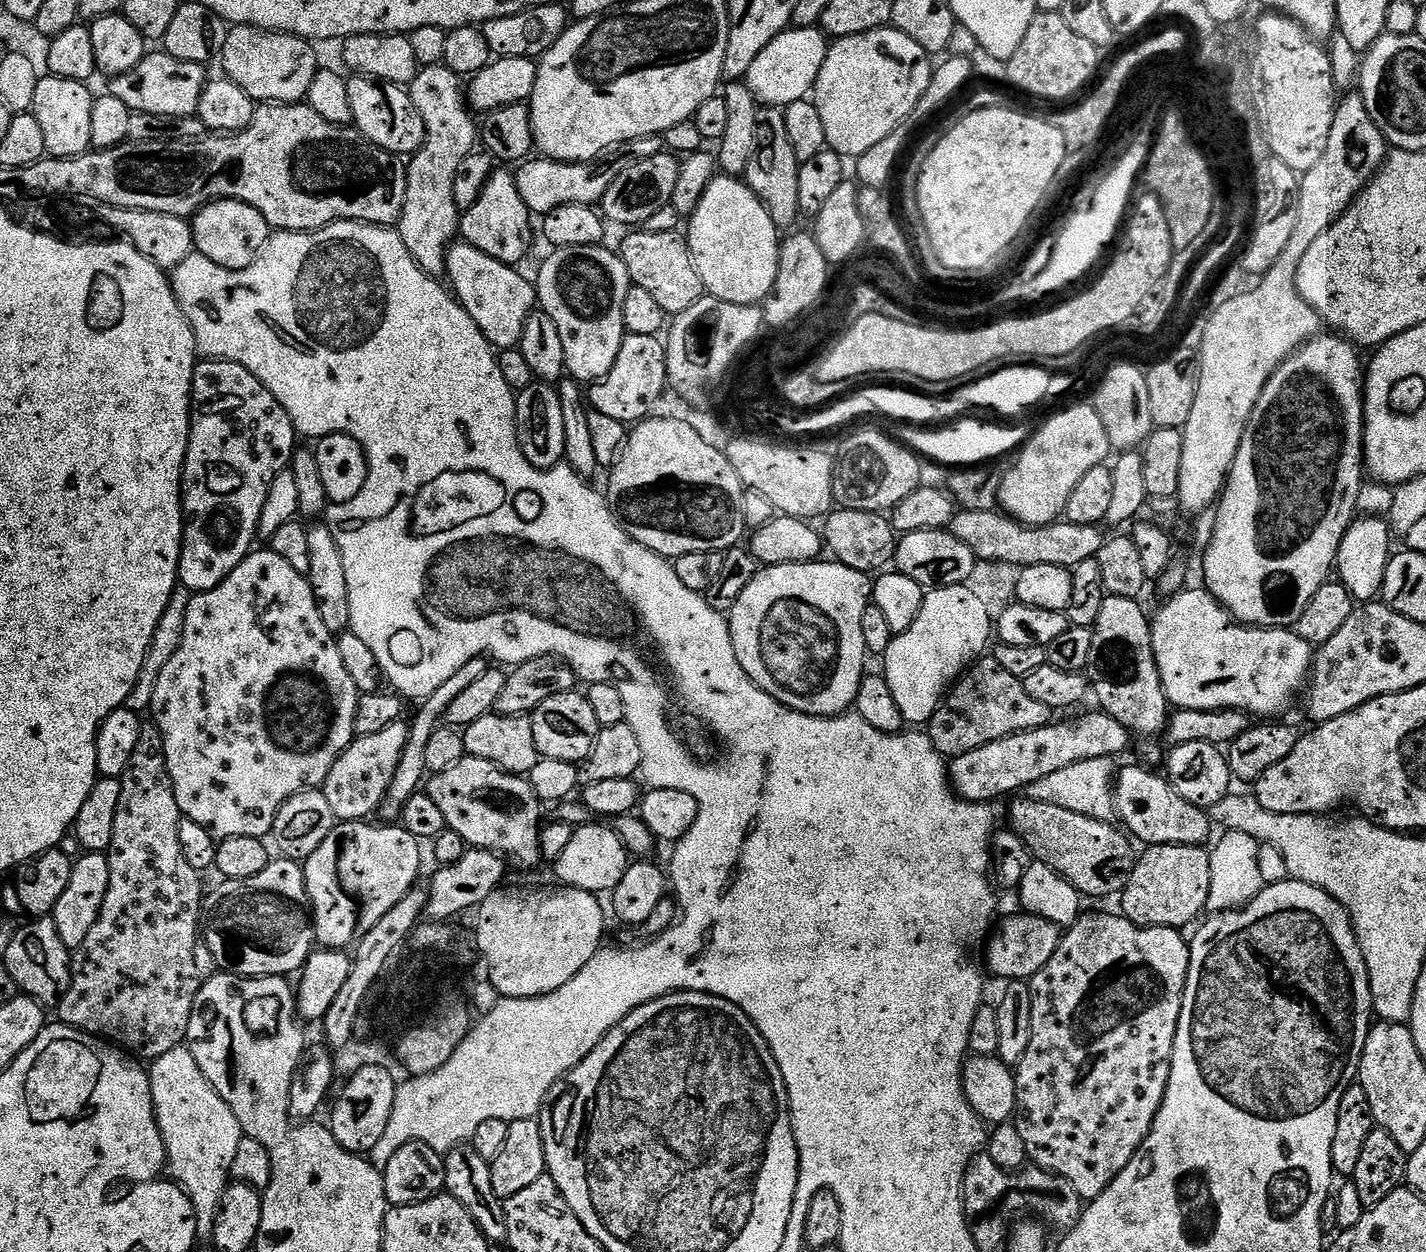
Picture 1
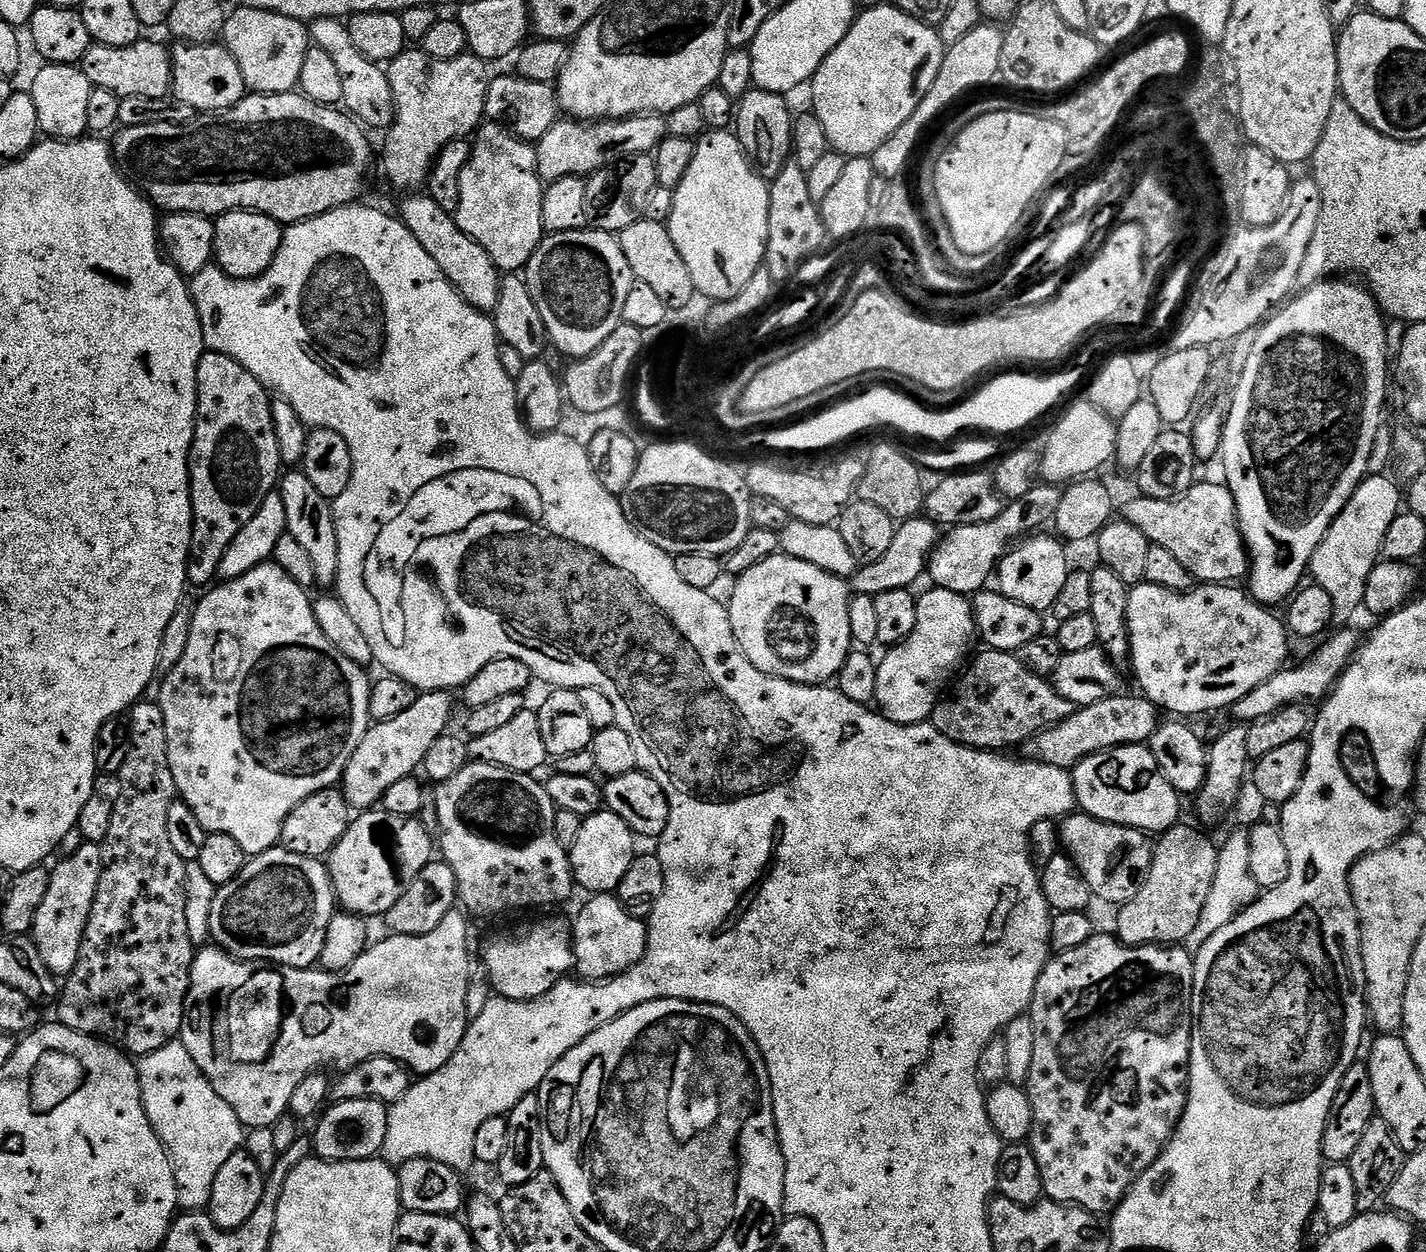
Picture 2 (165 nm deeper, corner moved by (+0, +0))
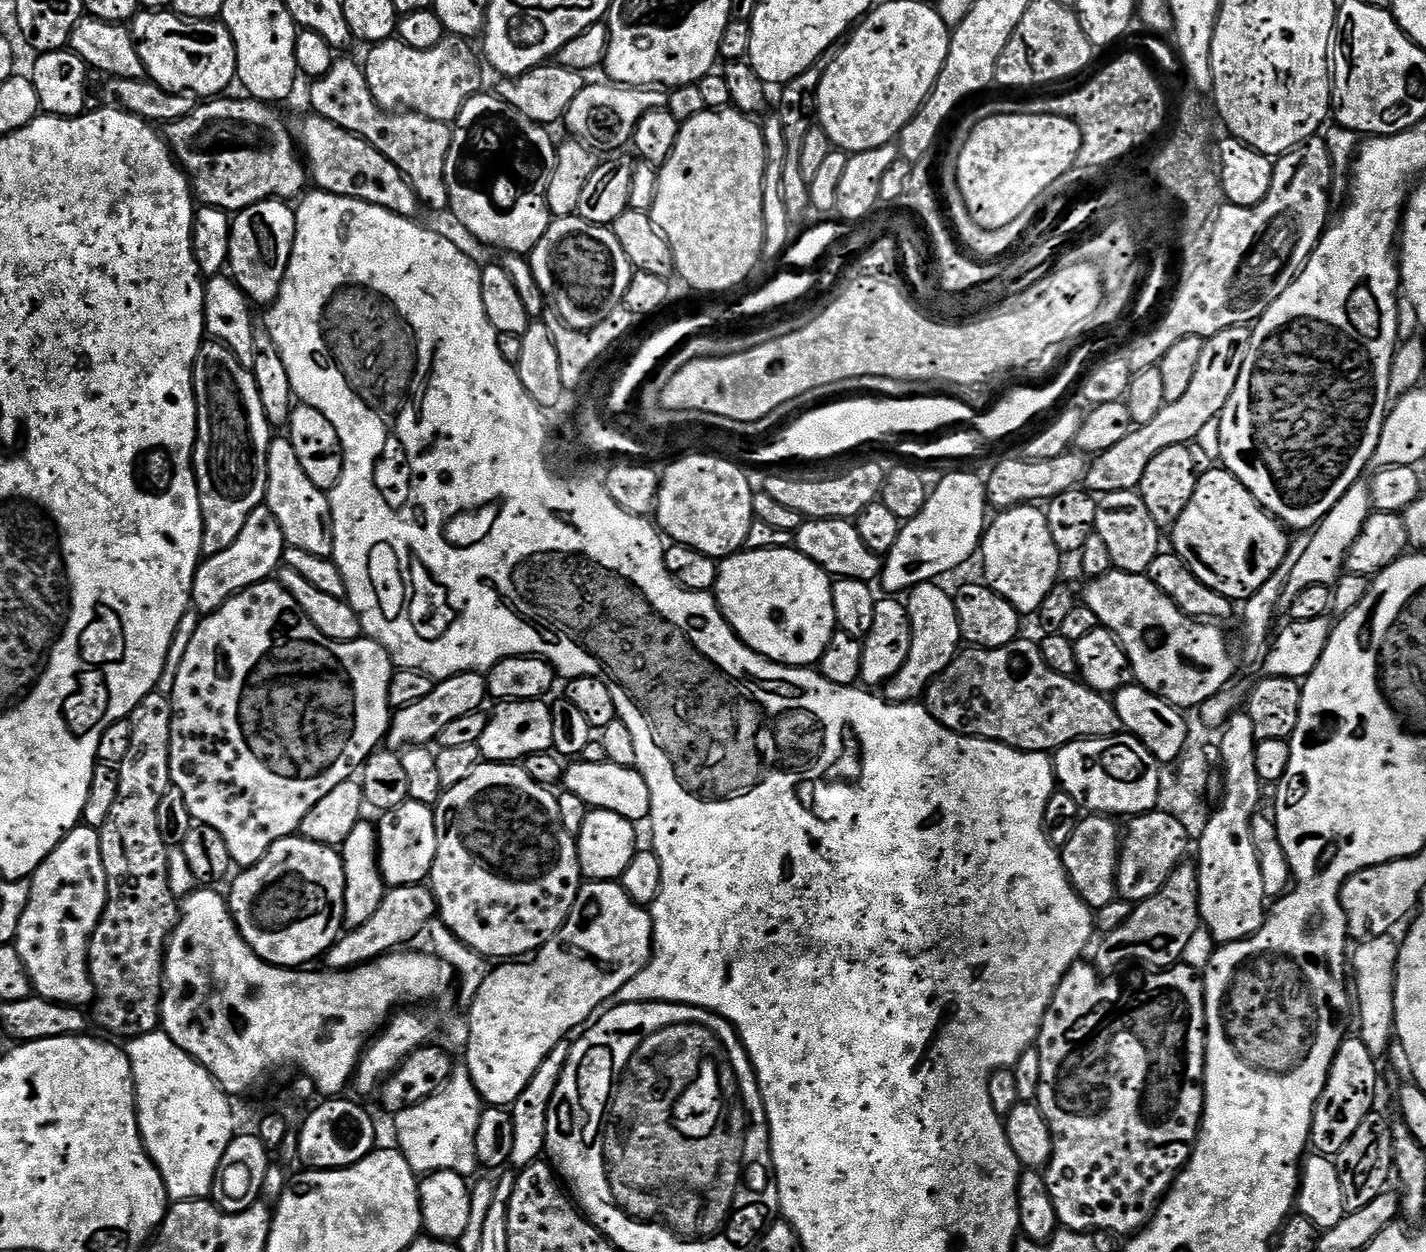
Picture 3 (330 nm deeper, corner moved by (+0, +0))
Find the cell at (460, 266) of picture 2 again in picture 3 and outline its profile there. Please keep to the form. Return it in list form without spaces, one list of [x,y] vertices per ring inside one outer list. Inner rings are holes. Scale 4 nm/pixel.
[[[308,114],[300,132],[298,128],[298,144],[310,173],[311,183],[319,191],[377,204],[399,216],[416,218],[422,212],[420,200],[402,170],[398,170],[398,166],[394,166],[394,162],[390,162],[386,154],[374,150],[374,146],[370,146],[370,142],[366,142],[361,136],[342,130],[342,126],[326,118]]]

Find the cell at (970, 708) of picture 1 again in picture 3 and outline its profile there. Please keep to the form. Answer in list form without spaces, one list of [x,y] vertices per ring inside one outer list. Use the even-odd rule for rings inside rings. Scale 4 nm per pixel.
[[[1021,638],[997,648],[965,647],[932,680],[926,707],[942,726],[958,734],[993,740],[1023,752],[1052,754],[1075,740],[1097,740],[1124,732],[1115,703],[1083,680],[1050,670],[1035,639]]]

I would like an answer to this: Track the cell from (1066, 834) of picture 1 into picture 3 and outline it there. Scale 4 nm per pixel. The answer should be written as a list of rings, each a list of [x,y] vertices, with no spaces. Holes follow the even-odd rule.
[[[1157,810],[1144,812],[1141,816],[1131,817],[1132,824],[1122,836],[1120,846],[1120,865],[1116,871],[1116,891],[1119,899],[1139,902],[1158,894],[1166,886],[1166,878],[1174,874],[1179,864],[1185,863],[1190,846],[1186,829],[1176,816]]]

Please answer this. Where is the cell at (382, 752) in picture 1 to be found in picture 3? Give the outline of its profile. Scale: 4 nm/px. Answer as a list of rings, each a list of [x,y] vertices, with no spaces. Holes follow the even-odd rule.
[[[460,672],[448,680],[441,680],[434,690],[430,690],[430,694],[426,694],[426,698],[422,698],[422,702],[414,702],[414,706],[406,706],[393,715],[388,725],[387,747],[405,750],[413,746],[431,745],[439,741],[442,730],[446,730],[449,723],[465,714],[479,711],[484,706],[484,700],[488,699],[488,681],[481,673]]]

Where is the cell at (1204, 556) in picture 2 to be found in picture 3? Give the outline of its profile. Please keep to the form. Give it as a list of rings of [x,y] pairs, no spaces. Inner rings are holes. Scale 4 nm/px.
[[[1217,466],[1209,472],[1199,473],[1194,486],[1194,498],[1186,502],[1186,510],[1182,510],[1182,518],[1170,529],[1172,536],[1171,551],[1182,557],[1190,571],[1210,590],[1218,590],[1227,600],[1233,602],[1248,601],[1256,591],[1265,586],[1283,559],[1286,558],[1290,543],[1289,529],[1285,528],[1275,516],[1268,511],[1230,474],[1227,468]]]

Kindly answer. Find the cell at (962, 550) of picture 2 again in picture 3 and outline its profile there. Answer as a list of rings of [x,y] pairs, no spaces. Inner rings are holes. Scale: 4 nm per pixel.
[[[1234,326],[1222,330],[1218,334],[1207,337],[1204,341],[1202,359],[1198,362],[1198,371],[1190,382],[1186,395],[1178,398],[1178,402],[1170,402],[1158,410],[1157,416],[1150,422],[1133,427],[1122,442],[1118,442],[1110,450],[1091,457],[1088,472],[1084,476],[1087,491],[1105,496],[1118,490],[1139,489],[1142,474],[1146,474],[1146,466],[1161,450],[1179,444],[1191,445],[1208,427],[1219,421],[1220,412],[1230,402],[1230,394],[1234,394],[1234,386],[1238,386],[1238,374],[1242,374],[1242,365],[1250,355],[1252,328]]]

